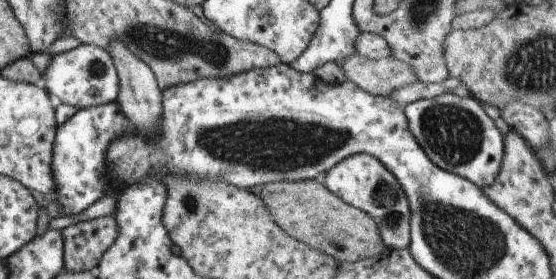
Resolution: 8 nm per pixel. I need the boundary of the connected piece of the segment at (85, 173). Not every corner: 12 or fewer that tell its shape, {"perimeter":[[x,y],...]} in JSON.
{"perimeter":[[117,103],[57,126],[51,162],[63,216],[106,195],[107,146],[129,120]]}

